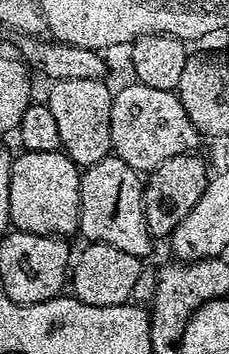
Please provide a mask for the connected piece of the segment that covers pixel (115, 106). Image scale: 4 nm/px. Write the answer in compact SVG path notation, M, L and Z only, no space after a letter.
M129 83L129 87L113 94L110 105L110 141L115 158L126 161L135 171L147 173L162 161L170 161L170 157L195 152L202 136L188 119L177 92Z

